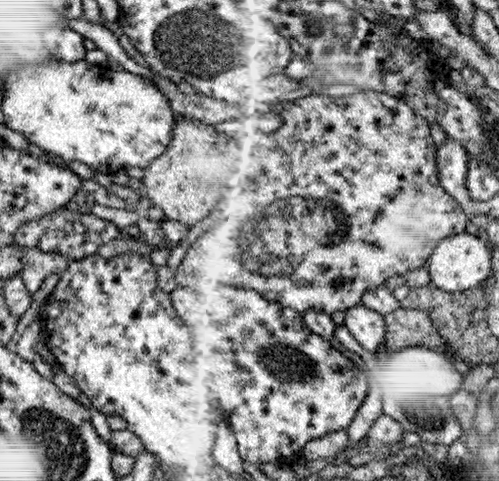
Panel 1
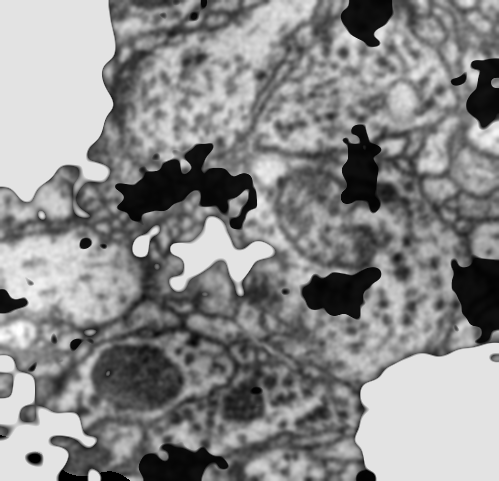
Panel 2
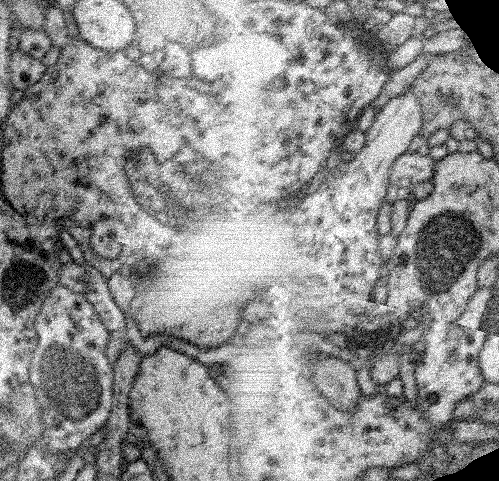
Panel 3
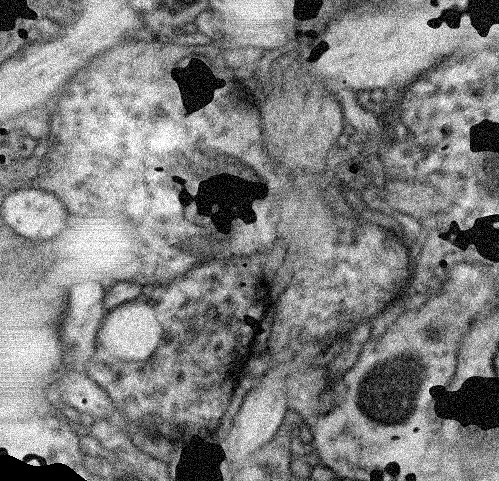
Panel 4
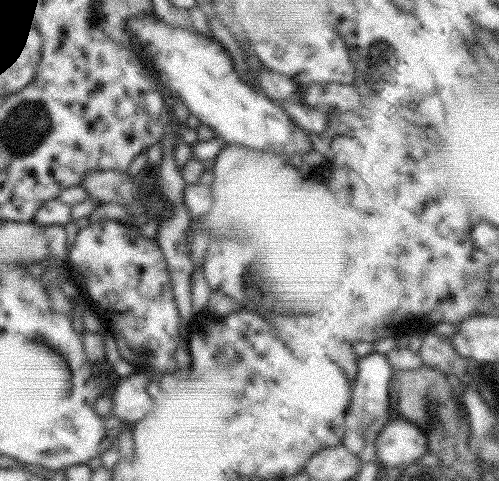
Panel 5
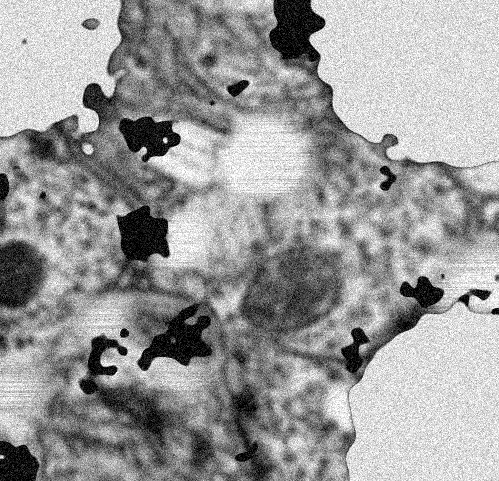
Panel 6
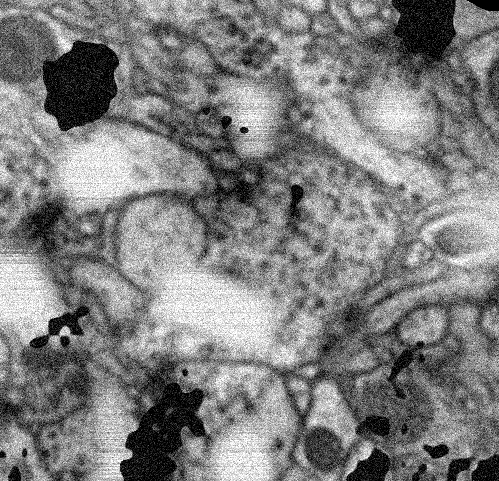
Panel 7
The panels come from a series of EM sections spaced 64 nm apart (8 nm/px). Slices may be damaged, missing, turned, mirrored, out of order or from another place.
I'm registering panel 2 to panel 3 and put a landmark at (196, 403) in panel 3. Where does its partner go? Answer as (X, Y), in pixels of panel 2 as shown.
(88, 259)

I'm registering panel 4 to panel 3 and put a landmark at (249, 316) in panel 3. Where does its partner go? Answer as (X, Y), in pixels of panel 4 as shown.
(334, 151)

